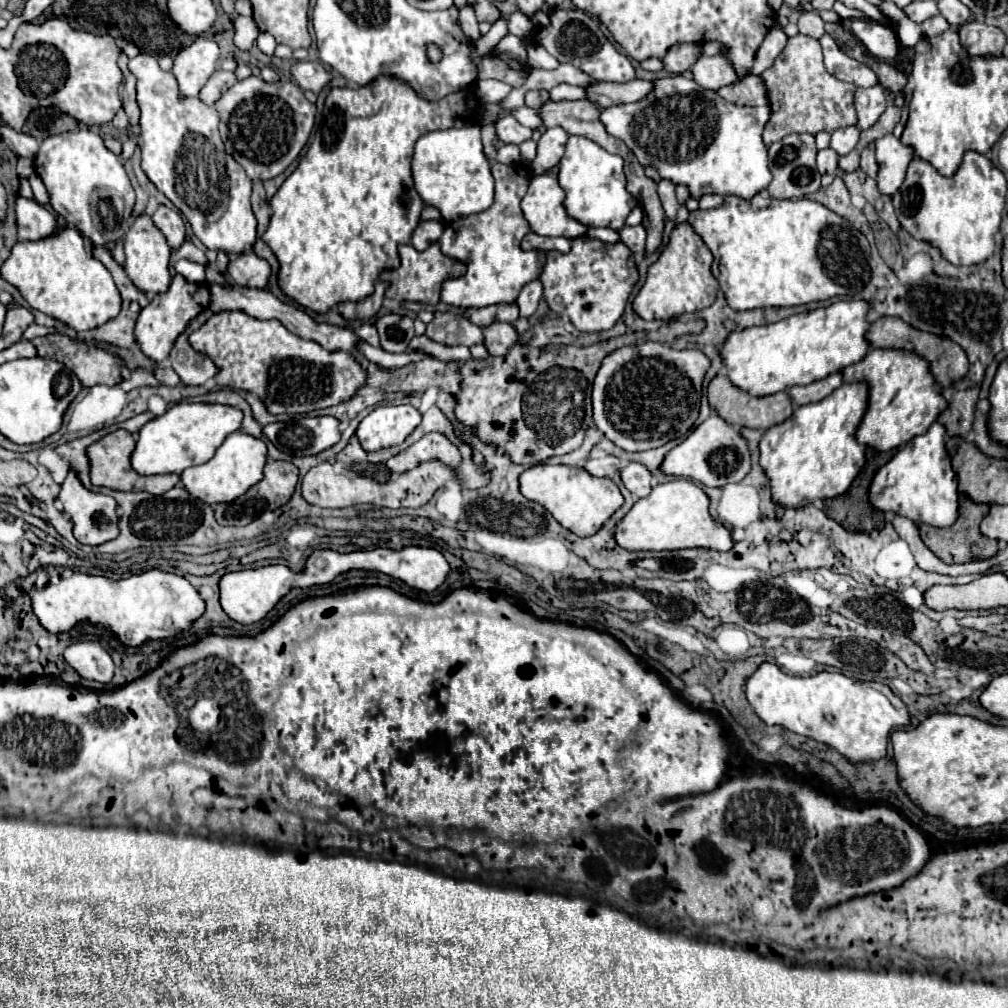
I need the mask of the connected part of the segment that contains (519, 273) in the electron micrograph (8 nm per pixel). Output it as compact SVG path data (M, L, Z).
M493 163L495 177L495 201L487 211L461 217L449 223L439 239L441 251L467 265L467 273L443 283L441 301L455 307L487 307L495 303L513 303L519 291L529 281L535 281L543 267L543 251L523 251L521 239L531 233L529 223L519 207L523 195L531 183L531 169L523 163L503 165Z

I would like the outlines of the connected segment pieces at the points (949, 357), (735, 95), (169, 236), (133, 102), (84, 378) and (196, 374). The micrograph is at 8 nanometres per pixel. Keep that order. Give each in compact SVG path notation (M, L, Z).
M881 317L871 325L871 331L867 333L867 339L873 347L899 347L899 349L907 349L907 351L915 351L919 355L923 355L929 363L931 363L931 371L937 379L937 383L941 387L949 387L951 383L963 379L969 371L969 359L967 353L949 337L941 337L935 333L927 333L927 331L919 331L915 327L911 327L909 323L905 323L899 317Z
M747 75L747 79L717 89L717 95L735 105L769 105L767 85L761 75Z
M159 205L159 209L153 213L153 223L165 235L167 243L173 249L177 249L185 241L185 225L177 211L173 211L165 205Z
M121 53L119 57L119 69L123 73L123 85L121 85L121 101L123 101L123 109L129 117L129 123L133 127L139 125L139 105L137 105L137 99L135 99L135 75L127 69L127 55Z
M55 333L55 347L53 347L53 341L51 341L49 335L35 337L31 343L37 347L37 355L39 357L49 357L49 359L55 359L55 361L65 363L79 377L79 381L83 383L83 387L117 385L121 381L121 365L123 365L121 359L117 359L113 353L107 353L107 351L103 351L99 347L87 345L83 341L69 339L67 335L61 335L61 333Z
M211 309L199 313L191 321L191 327L187 327L187 331L183 331L183 335L179 335L179 339L175 341L175 347L171 349L171 355L169 355L171 367L177 371L181 381L187 385L203 385L207 379L211 379L219 373L219 367L215 365L215 361L211 357L207 357L205 353L195 351L189 343L189 335L193 331L197 331L199 327L203 327L207 323L207 319L213 315L215 313Z

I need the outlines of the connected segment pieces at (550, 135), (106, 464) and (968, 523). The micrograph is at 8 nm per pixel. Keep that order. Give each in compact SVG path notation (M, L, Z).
M551 127L541 135L541 139L537 141L537 157L531 161L531 169L535 175L549 171L561 161L567 137L567 131L561 127Z
M117 429L109 435L105 435L103 439L99 439L97 443L93 443L87 451L89 451L89 459L91 459L91 481L93 485L105 485L117 491L149 491L151 495L163 495L167 493L171 487L175 487L179 483L179 475L171 473L171 475L139 475L133 467L131 467L131 455L135 451L137 439L133 433L125 431L125 429Z
M963 493L959 497L959 519L951 527L943 527L943 529L937 529L933 525L919 525L921 539L945 563L965 563L971 559L989 559L999 551L999 547L997 547L999 541L989 539L979 531L979 523L987 515L987 511L989 511L987 503L975 503Z

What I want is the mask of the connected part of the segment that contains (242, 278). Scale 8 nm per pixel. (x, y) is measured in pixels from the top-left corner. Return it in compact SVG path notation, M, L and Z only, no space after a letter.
M247 251L243 255L231 257L227 273L241 287L265 289L265 287L269 287L271 265L265 259L257 257L253 251Z

